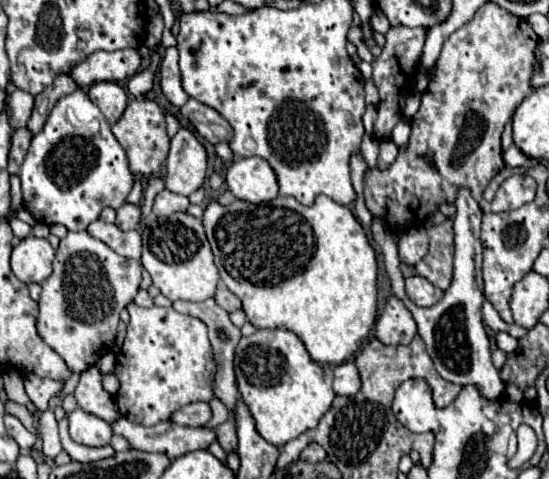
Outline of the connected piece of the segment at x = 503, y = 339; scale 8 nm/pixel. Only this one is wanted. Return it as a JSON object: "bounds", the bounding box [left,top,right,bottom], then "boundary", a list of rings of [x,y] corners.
{"bounds":[496,332,518,353],"boundary":[[[498,332],[496,334],[496,344],[498,348],[502,348],[504,352],[510,353],[516,350],[518,346],[518,340],[506,332]]]}

